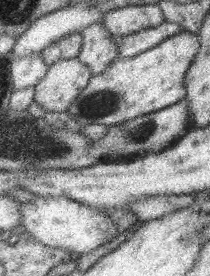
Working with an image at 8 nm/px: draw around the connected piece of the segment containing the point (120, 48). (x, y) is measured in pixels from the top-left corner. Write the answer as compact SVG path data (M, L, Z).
M163 21L155 28L141 29L124 36L109 34L108 38L115 44L118 57L125 59L148 51L151 47L156 47L166 37L177 32L185 32L185 30L176 24Z

